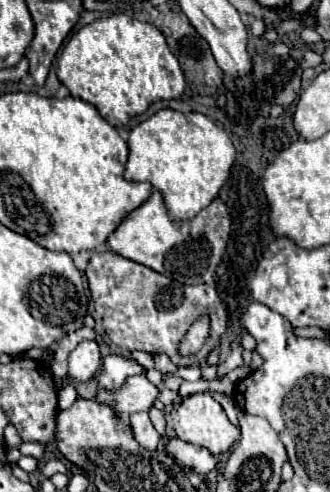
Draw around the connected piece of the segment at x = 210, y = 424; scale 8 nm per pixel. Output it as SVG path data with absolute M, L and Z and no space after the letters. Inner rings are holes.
M209 392L193 394L181 402L179 410L173 414L173 430L175 430L175 436L179 440L185 440L185 442L195 444L195 446L203 446L213 456L227 452L239 440L239 428L229 422L221 404L215 402Z

